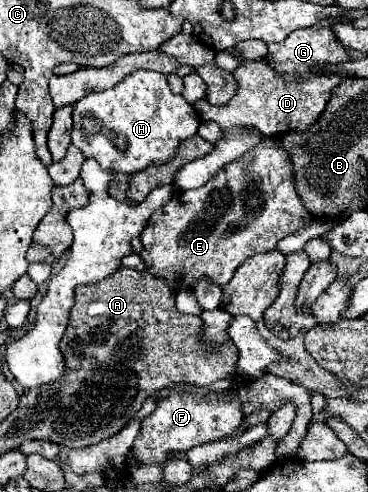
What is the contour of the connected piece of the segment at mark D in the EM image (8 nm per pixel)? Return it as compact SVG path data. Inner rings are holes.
M244 60L236 70L234 78L238 82L236 96L226 106L210 106L204 100L198 100L194 104L198 116L202 120L214 120L220 128L236 128L236 126L248 126L260 130L264 136L280 136L286 132L304 132L316 122L330 100L332 88L340 84L346 74L322 74L322 76L310 76L304 82L288 82L282 78L276 78L274 70L264 64L262 60Z

